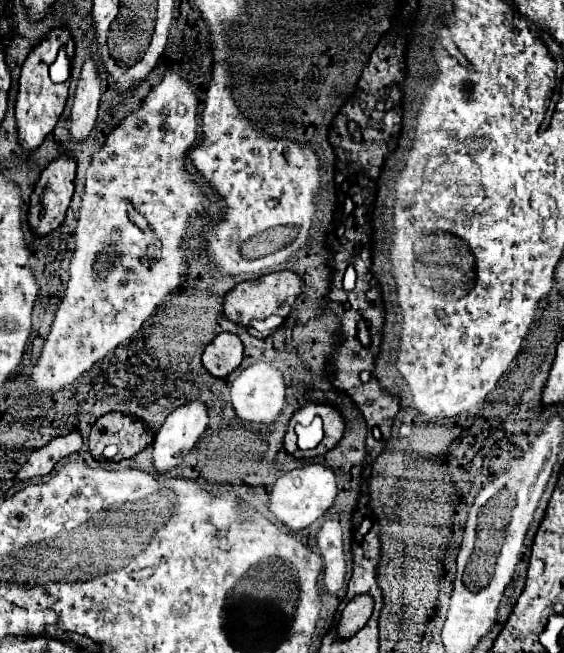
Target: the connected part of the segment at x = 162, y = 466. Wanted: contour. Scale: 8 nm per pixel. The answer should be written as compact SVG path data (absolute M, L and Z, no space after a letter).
M203 400L187 402L171 412L155 436L153 464L157 472L175 468L209 426L209 406Z

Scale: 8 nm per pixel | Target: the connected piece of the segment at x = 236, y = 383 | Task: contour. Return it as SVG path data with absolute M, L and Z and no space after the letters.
M259 360L247 366L231 384L231 404L239 418L255 424L273 424L281 408L285 406L285 378L275 362Z

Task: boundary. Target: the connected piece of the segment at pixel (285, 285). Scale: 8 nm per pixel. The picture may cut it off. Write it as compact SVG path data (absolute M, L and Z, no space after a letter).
M273 272L261 278L253 278L253 280L245 280L241 284L237 284L231 292L227 292L225 296L225 316L233 322L239 322L243 326L251 326L253 320L267 320L271 316L279 316L281 320L287 318L293 312L293 304L297 302L297 298L303 294L305 282L299 274L295 272Z

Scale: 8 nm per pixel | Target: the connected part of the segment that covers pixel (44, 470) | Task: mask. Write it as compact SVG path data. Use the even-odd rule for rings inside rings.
M73 430L65 436L57 436L51 442L47 442L43 448L39 448L31 454L31 458L21 466L17 478L19 480L29 480L29 478L45 476L55 468L55 464L61 458L81 450L81 446L83 446L83 436L77 430Z

